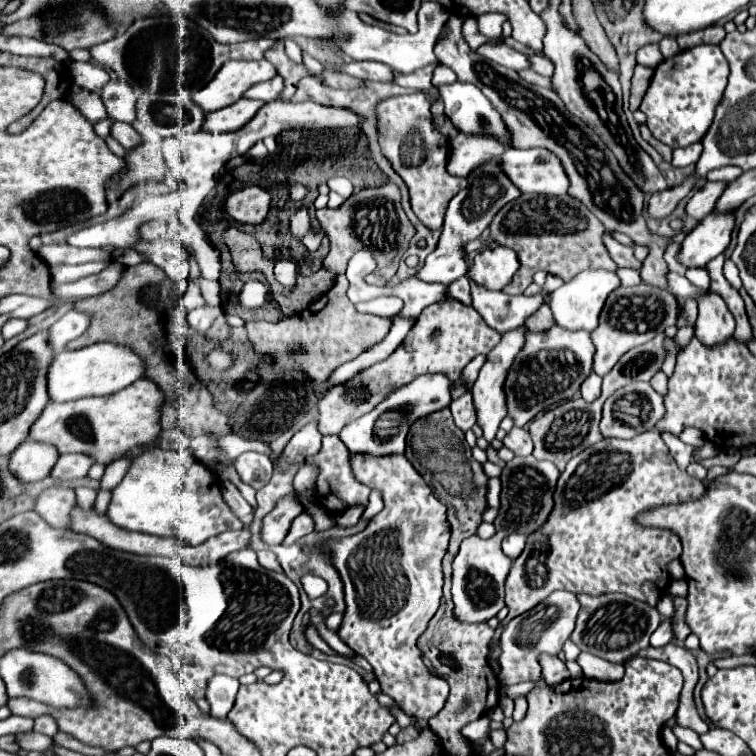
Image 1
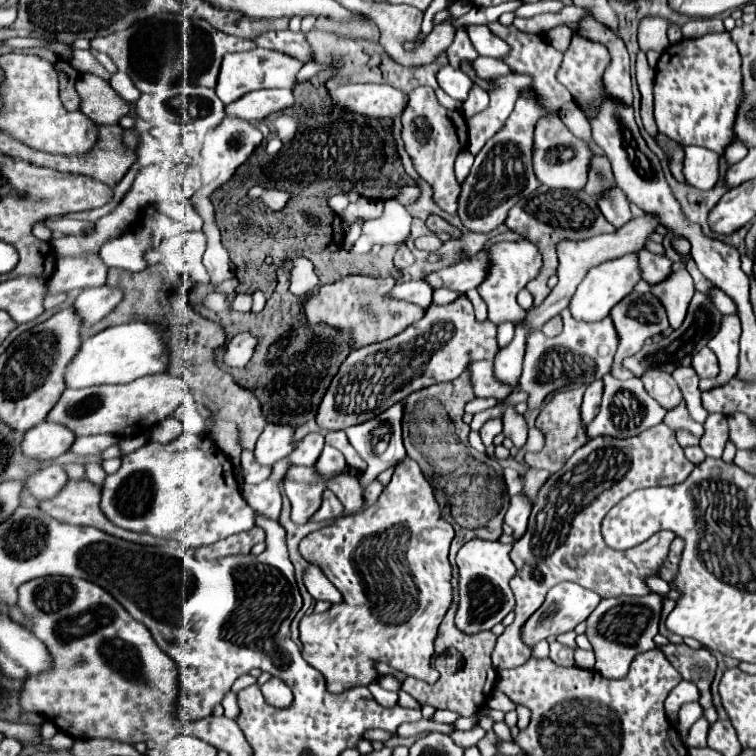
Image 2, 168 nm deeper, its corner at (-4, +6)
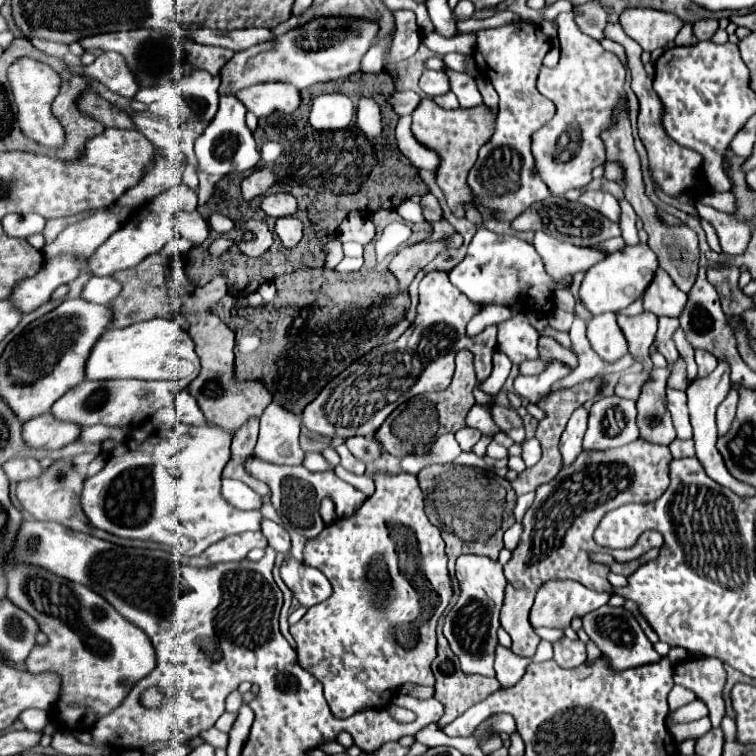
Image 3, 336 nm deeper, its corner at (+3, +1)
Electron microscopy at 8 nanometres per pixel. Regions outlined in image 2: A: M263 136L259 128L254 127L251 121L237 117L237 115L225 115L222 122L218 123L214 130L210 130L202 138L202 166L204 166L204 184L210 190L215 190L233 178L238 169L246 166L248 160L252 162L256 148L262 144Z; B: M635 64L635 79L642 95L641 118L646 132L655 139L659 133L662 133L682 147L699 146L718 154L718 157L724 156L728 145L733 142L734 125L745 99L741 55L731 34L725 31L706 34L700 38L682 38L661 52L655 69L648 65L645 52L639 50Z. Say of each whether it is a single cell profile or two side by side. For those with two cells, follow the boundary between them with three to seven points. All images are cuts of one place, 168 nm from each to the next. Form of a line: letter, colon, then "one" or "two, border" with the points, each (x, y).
A: one
B: two, border (655, 69), (652, 87), (652, 113), (659, 132)

